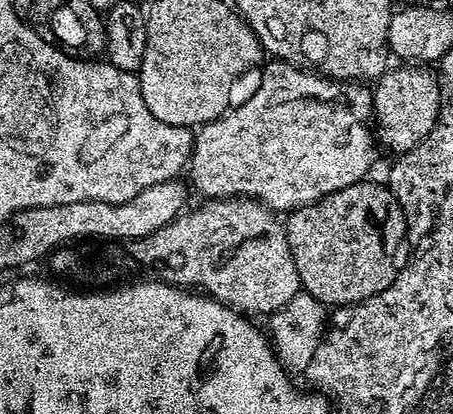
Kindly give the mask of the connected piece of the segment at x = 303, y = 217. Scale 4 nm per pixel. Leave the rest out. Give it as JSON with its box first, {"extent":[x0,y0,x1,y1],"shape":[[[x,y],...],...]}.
{"extent":[284,178,395,309],"shape":[[[362,178],[356,180],[351,186],[343,186],[343,190],[335,190],[331,194],[324,196],[322,200],[316,200],[314,204],[308,204],[302,208],[294,208],[292,212],[284,217],[285,233],[287,242],[291,246],[291,258],[295,258],[295,270],[301,279],[302,289],[311,294],[312,298],[318,299],[324,306],[331,306],[334,309],[348,308],[354,304],[362,304],[364,300],[370,300],[372,296],[378,296],[383,290],[387,290],[393,285],[395,267],[393,268],[393,256],[389,253],[389,248],[385,245],[385,227],[389,224],[389,215],[395,212],[395,197],[388,187],[376,184],[373,178]]]}

